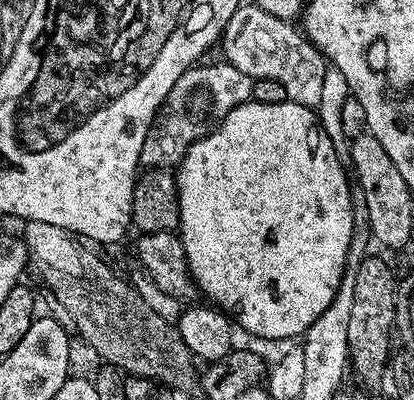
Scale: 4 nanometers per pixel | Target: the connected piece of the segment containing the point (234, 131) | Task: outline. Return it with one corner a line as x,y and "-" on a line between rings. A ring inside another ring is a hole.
249,99
245,104
236,106
232,109
225,118
220,121
217,128
211,130
203,140
197,140
193,146
186,151
181,164
177,165
176,175
178,178
178,201
180,202
180,218
178,219
177,231
182,237
182,245
184,246
184,254
188,258
188,266
190,273
194,276
195,282
198,284
198,291
203,297
207,296
211,305
217,306
226,316
233,318
236,323
250,331
252,334
260,335
262,338
268,339
290,339
301,337
312,326
312,322
316,322
316,318
320,318
320,314
324,314
324,310
328,310
328,306
334,300
334,295
338,293
338,287
342,281
342,275
346,273
346,259
348,258
348,250
350,243
354,237
354,201
356,199
355,193
350,193
350,186
352,190
352,180
346,172
342,169
344,164
343,157
338,155
338,152
332,146
332,138
328,138
328,134
322,129
322,124
318,120
317,111
313,108
305,108
302,105
296,105
290,100
285,100
279,104
261,104
254,99

